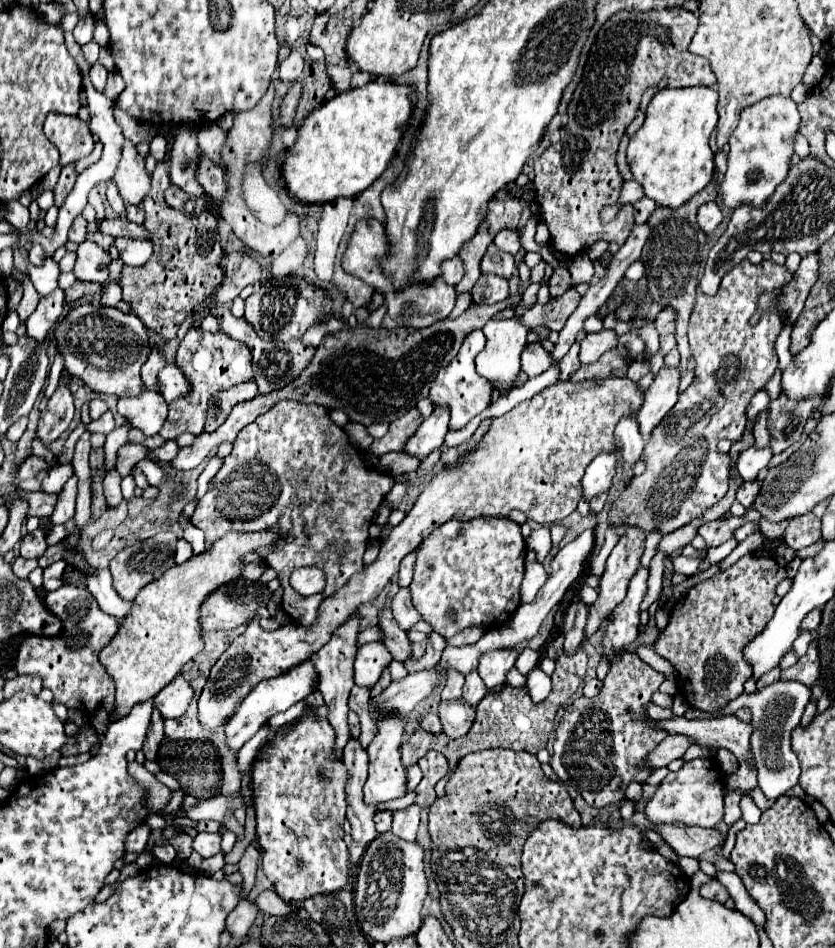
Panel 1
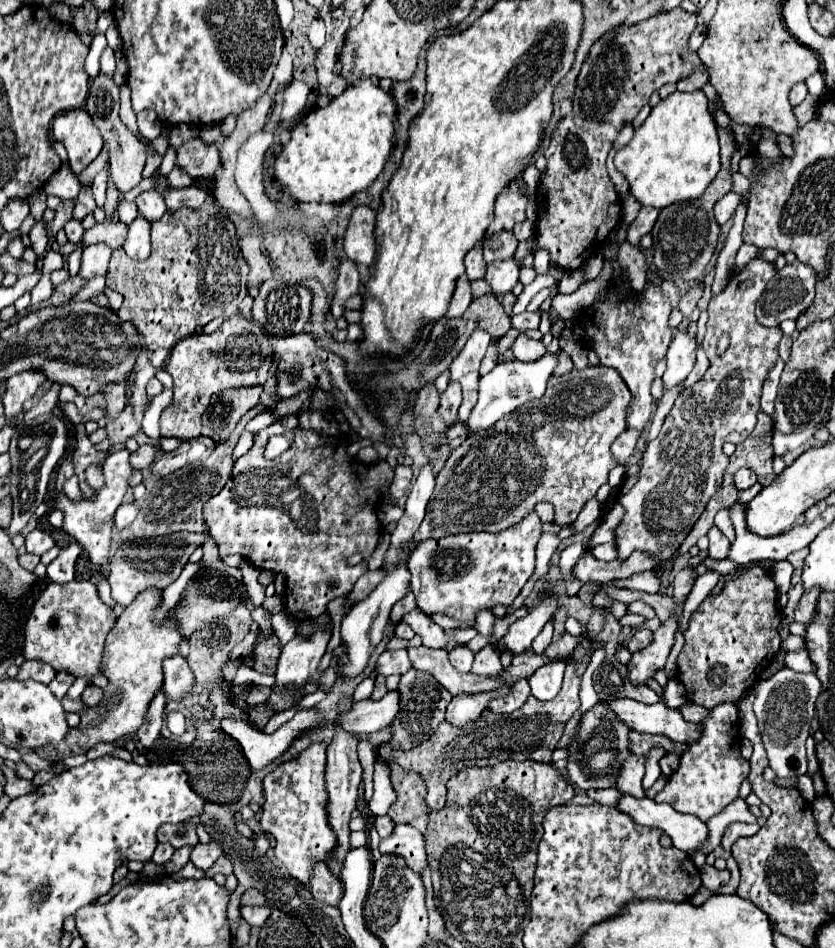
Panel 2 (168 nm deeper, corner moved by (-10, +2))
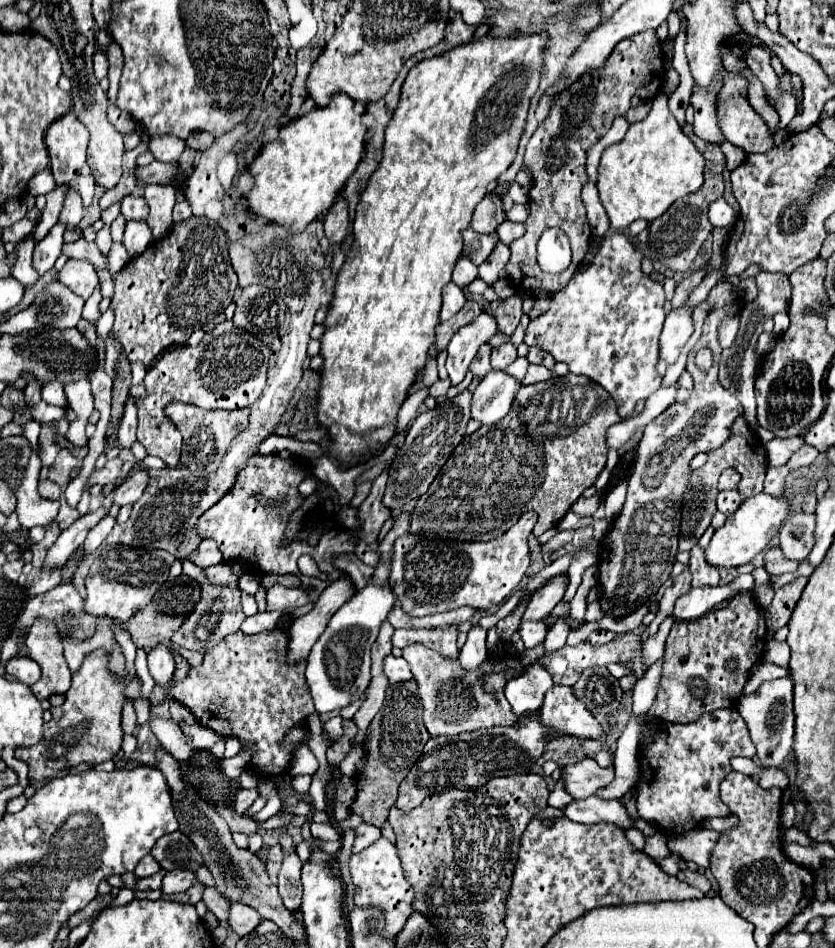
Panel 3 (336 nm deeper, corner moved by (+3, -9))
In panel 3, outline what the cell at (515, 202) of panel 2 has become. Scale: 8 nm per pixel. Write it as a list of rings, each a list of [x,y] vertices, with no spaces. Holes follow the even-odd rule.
[[[489,193],[475,207],[471,229],[475,229],[477,233],[493,233],[503,221],[505,221],[505,211],[503,211],[501,197],[495,193]]]

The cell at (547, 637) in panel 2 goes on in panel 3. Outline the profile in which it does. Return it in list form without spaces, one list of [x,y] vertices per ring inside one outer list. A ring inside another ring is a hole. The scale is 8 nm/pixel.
[[[523,621],[519,625],[519,633],[521,633],[521,641],[525,643],[525,647],[533,649],[539,643],[543,643],[547,635],[547,625],[543,621]]]

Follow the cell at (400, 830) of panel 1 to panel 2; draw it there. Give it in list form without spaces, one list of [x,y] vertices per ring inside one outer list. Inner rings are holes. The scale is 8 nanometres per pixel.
[[[398,824],[394,832],[380,842],[382,854],[400,854],[406,858],[406,864],[414,872],[422,872],[426,868],[426,840],[424,834],[418,832],[412,824]]]

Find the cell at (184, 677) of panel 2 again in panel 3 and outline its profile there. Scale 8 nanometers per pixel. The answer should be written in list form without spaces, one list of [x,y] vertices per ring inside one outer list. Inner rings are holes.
[[[161,643],[157,647],[153,647],[151,653],[147,655],[147,663],[149,663],[149,673],[155,679],[155,683],[165,685],[171,681],[173,671],[175,671],[175,661],[173,661],[169,647],[165,647]]]

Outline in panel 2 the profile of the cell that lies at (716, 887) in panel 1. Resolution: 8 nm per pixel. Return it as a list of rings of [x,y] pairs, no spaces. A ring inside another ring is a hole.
[[[704,866],[702,868],[702,886],[706,886],[712,894],[716,894],[728,880],[730,880],[728,870],[718,870],[714,866]]]

